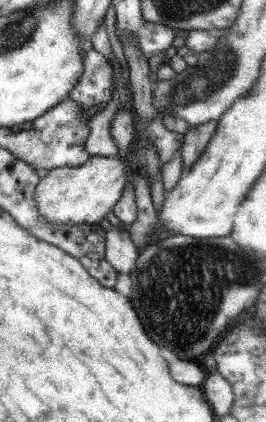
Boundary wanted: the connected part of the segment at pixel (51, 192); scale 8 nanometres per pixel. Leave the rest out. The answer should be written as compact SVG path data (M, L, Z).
M90 157L79 167L59 167L49 171L46 177L40 179L35 190L35 201L41 217L45 217L49 223L101 223L107 213L113 211L125 184L129 183L126 173L137 170L131 157Z

